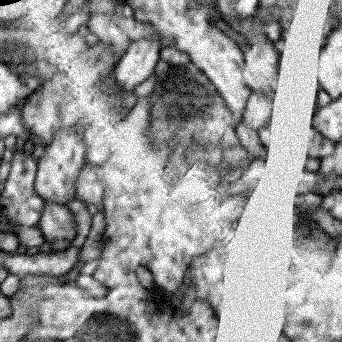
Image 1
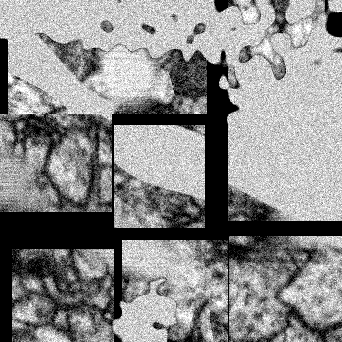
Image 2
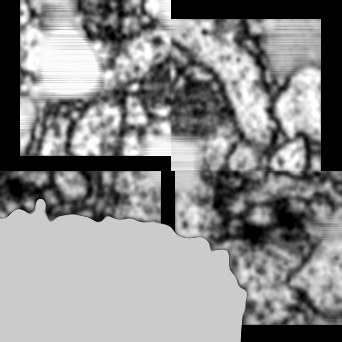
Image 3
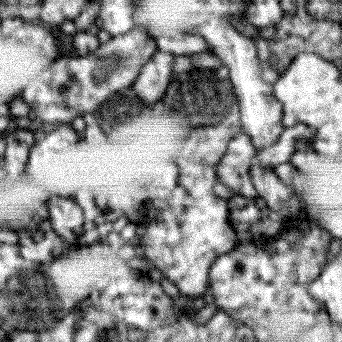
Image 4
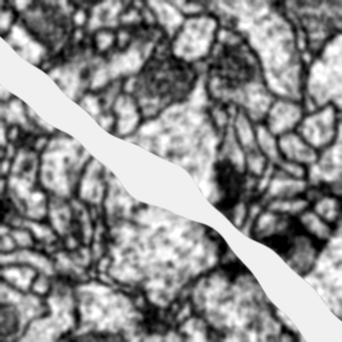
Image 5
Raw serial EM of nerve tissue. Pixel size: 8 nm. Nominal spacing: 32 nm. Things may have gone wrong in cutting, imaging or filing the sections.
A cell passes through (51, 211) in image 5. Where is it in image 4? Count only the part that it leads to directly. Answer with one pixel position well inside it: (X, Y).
(66, 215)

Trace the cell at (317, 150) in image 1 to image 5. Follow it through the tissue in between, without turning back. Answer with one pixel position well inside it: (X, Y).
(292, 146)

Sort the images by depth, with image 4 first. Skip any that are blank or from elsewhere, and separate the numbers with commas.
4, 2, 3, 1, 5

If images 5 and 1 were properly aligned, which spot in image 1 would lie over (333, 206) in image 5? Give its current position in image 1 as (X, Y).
(340, 200)

